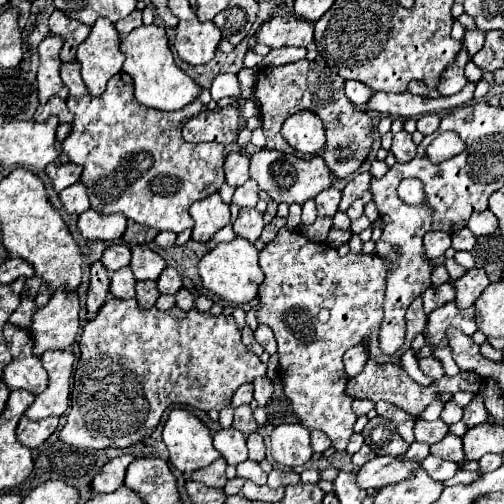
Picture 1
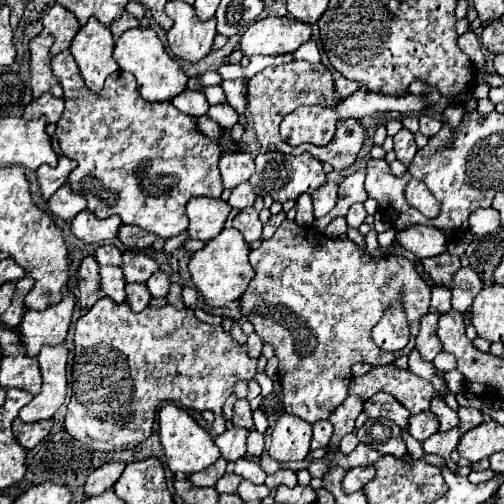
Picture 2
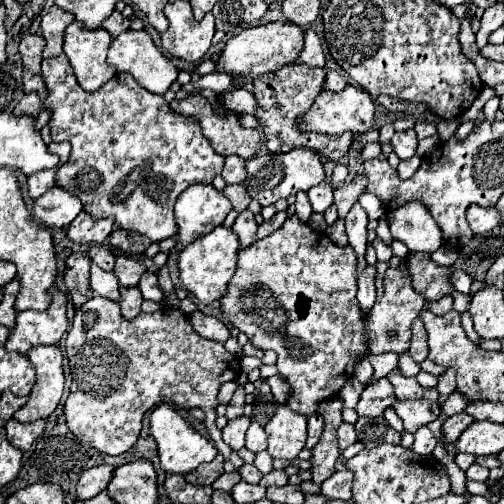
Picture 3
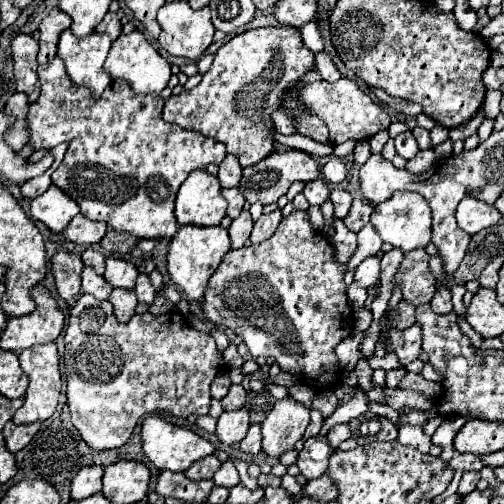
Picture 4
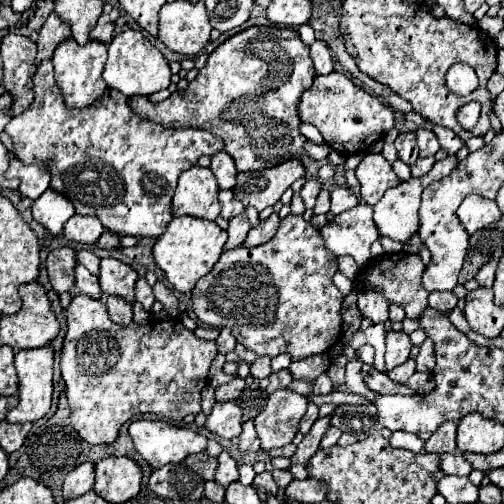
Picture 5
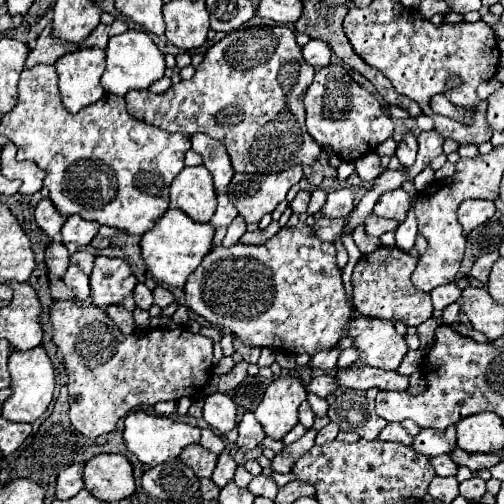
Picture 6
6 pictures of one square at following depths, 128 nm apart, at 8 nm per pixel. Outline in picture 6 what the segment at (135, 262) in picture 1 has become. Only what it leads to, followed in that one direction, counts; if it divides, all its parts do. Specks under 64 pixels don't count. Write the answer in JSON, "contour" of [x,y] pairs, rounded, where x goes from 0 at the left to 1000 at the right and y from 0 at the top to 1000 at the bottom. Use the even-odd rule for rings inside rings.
{"contour":[[[190,508],[179,544],[179,575],[187,607],[210,611],[214,603],[238,603],[254,619],[262,619],[270,611],[262,591],[266,567],[270,567],[270,548],[242,512]]]}

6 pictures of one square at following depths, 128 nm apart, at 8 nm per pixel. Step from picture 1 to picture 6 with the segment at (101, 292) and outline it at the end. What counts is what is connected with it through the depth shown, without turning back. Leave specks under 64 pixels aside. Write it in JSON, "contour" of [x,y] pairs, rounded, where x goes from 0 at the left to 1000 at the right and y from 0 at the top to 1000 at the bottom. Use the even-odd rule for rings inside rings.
{"contour":[[[99,480],[91,492],[91,528],[95,528],[95,544],[99,552],[123,552],[131,532],[135,532],[135,496],[127,484],[119,480]]]}

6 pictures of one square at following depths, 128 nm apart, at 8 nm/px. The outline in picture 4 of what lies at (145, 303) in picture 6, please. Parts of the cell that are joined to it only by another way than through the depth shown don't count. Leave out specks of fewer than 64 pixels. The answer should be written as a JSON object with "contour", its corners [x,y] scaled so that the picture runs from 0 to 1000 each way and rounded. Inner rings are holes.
{"contour":[[[278,544],[278,548],[274,548],[274,560],[270,560],[266,579],[270,579],[270,591],[274,591],[278,599],[290,599],[290,603],[302,603],[302,599],[306,599],[310,575],[302,571],[298,552],[294,552],[290,544]]]}

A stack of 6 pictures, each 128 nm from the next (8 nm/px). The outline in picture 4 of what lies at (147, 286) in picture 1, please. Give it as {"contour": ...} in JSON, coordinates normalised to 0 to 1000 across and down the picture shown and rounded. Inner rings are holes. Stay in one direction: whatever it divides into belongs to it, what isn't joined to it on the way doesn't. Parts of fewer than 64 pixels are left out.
{"contour":[[[226,571],[214,595],[226,607],[226,627],[234,639],[254,639],[266,627],[266,611],[270,611],[274,595],[270,595],[270,583],[262,575]]]}

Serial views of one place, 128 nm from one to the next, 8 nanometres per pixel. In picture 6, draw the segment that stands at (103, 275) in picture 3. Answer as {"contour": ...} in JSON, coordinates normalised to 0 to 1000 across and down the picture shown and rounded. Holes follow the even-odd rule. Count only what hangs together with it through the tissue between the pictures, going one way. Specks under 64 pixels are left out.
{"contour":[[[135,528],[123,560],[131,567],[139,567],[147,575],[147,591],[155,599],[171,599],[179,591],[179,563],[175,563],[175,548],[167,540],[159,540],[159,532],[151,528]]]}

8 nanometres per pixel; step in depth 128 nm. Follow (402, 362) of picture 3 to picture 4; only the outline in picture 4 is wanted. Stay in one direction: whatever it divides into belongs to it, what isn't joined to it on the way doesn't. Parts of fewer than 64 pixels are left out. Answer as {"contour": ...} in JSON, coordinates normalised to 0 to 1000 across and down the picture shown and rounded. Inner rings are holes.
{"contour":[[[766,702],[762,710],[742,706],[742,714],[730,714],[730,722],[738,730],[762,730],[762,734],[774,734],[774,730],[790,730],[794,726],[794,718],[786,714],[786,706],[778,706],[778,702]]]}

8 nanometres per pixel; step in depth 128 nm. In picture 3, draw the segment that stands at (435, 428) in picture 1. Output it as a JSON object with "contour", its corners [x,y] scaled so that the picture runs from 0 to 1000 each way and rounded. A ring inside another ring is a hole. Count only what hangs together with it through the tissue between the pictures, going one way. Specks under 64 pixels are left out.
{"contour":[[[786,794],[778,813],[798,829],[810,857],[825,857],[829,845],[845,845],[869,825],[869,802],[853,794]]]}

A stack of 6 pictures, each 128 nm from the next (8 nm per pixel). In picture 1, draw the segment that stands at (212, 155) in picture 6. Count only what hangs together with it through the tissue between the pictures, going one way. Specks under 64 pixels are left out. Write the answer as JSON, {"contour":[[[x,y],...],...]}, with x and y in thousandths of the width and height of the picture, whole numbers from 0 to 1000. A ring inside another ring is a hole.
{"contour":[[[456,302],[444,317],[444,341],[448,341],[448,361],[464,373],[480,369],[496,345],[492,345],[492,329],[496,329],[496,317],[488,306],[480,302]]]}

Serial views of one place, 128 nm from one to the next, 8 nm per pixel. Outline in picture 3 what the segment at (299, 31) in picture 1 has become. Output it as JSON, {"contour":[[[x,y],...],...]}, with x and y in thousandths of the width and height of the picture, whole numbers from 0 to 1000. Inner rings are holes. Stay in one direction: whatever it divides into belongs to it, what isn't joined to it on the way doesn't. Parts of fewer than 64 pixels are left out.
{"contour":[[[540,44],[492,56],[448,83],[444,99],[437,103],[437,115],[429,119],[429,143],[452,147],[460,155],[464,175],[500,175],[516,151],[544,151],[556,135],[587,127],[599,95],[603,95],[603,60],[587,56],[587,48]]]}

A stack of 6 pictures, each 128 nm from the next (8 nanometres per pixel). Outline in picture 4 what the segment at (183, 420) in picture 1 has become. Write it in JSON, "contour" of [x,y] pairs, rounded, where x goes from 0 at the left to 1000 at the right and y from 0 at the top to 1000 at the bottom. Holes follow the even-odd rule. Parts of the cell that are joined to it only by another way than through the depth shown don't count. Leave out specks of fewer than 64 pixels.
{"contour":[[[294,825],[282,837],[282,853],[278,853],[278,869],[282,869],[282,893],[294,905],[294,913],[313,929],[313,933],[337,933],[337,937],[365,937],[381,917],[425,901],[425,881],[393,861],[385,861],[373,849],[357,849],[337,841],[329,829],[321,825]]]}

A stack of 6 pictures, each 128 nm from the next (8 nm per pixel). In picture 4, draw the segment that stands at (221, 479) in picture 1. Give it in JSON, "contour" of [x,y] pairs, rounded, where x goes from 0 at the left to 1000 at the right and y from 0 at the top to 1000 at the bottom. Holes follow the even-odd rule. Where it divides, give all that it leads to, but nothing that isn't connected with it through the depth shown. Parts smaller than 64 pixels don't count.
{"contour":[[[417,901],[413,909],[389,913],[381,921],[381,929],[373,929],[365,940],[381,952],[405,952],[405,948],[421,948],[433,929],[437,929],[437,913],[425,901]]]}

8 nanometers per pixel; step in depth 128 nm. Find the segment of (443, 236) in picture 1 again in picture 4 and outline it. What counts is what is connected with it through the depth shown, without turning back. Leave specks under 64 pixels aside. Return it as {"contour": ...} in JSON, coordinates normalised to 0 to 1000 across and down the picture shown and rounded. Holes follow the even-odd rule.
{"contour":[[[782,381],[766,401],[750,405],[738,421],[738,448],[758,472],[798,500],[841,492],[853,480],[853,421],[845,397],[825,381]]]}

